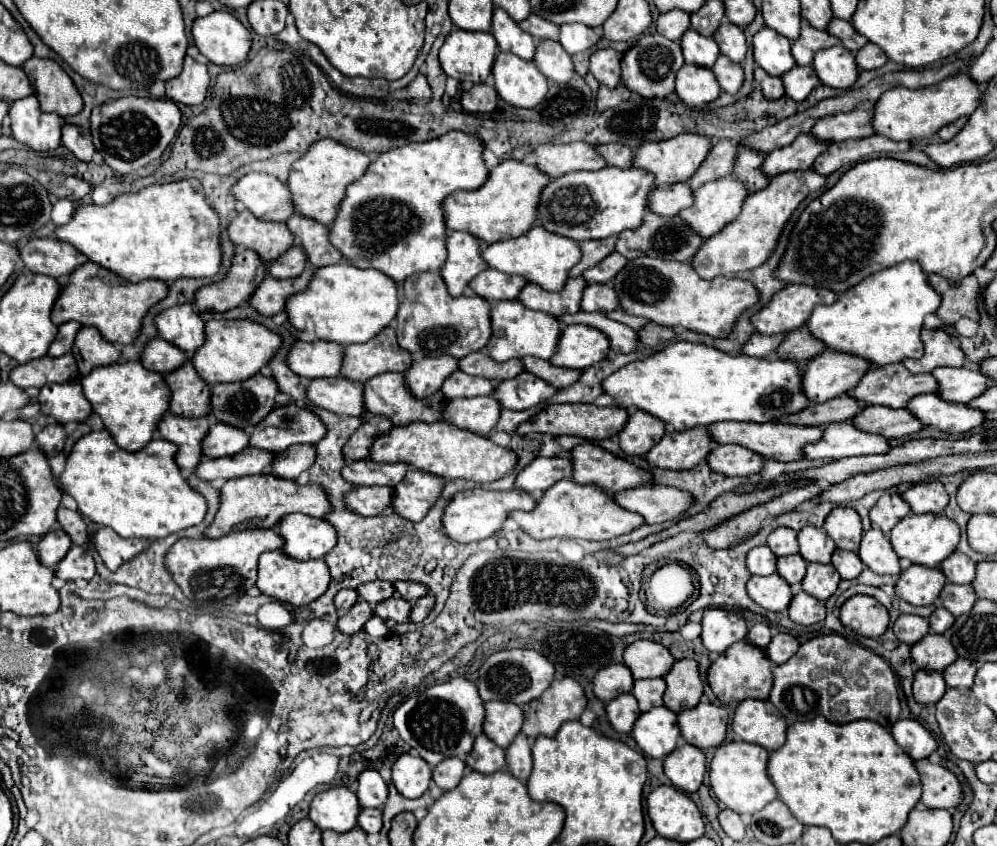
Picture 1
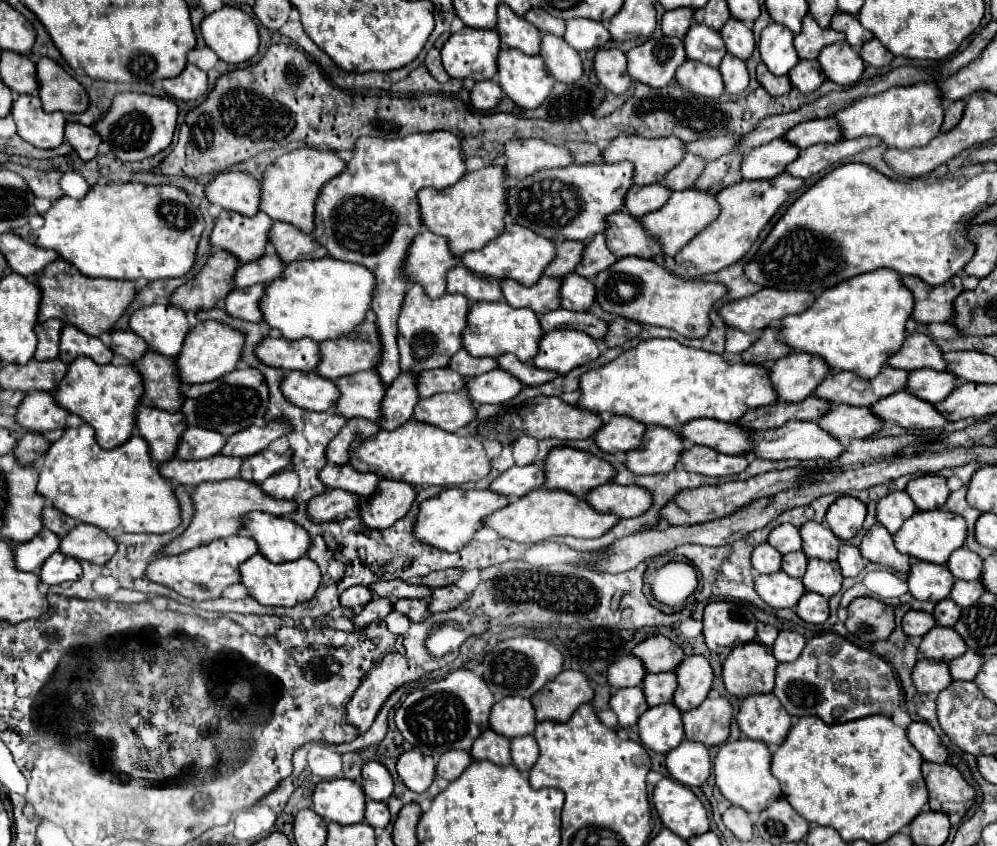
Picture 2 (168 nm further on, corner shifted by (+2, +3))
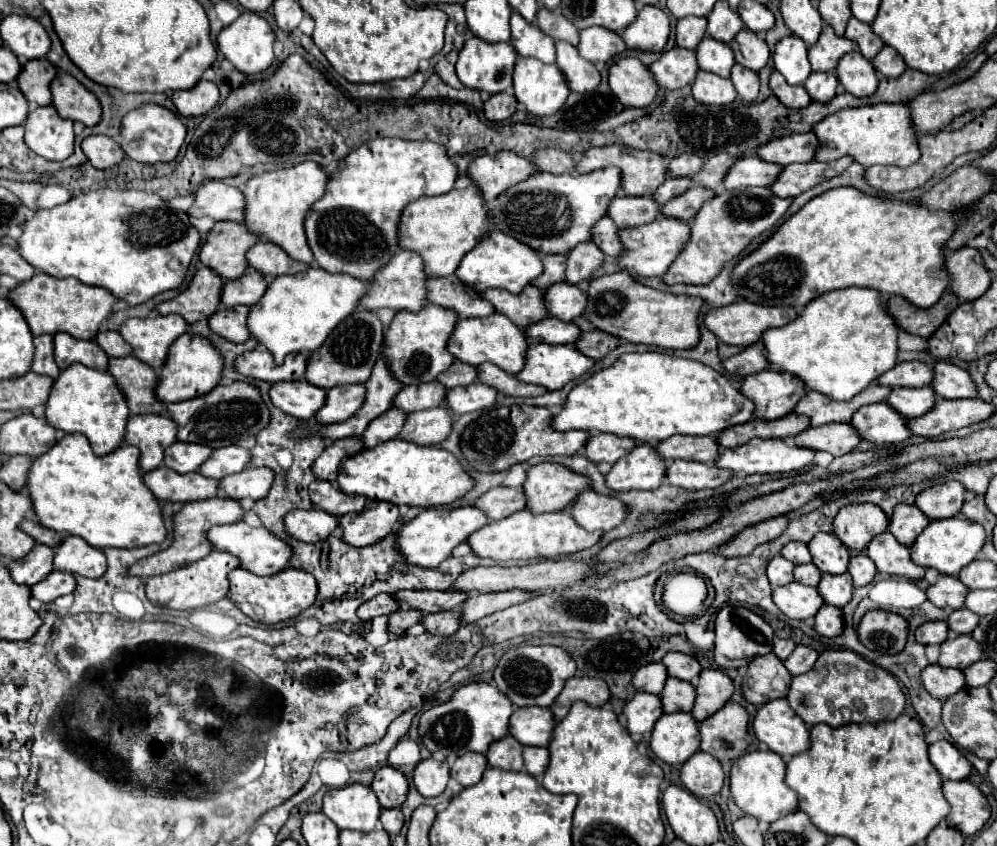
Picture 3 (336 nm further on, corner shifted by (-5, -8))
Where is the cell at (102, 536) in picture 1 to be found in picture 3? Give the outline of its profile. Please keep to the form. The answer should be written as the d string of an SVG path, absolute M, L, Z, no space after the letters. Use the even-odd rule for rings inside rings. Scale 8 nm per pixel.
M64 537L62 543L56 547L54 555L54 569L76 573L82 577L100 577L104 575L106 559L102 551L92 551L88 543L76 537Z

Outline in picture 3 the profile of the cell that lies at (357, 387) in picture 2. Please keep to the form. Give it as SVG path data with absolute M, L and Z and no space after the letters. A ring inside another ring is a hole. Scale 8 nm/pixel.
M364 385L332 387L326 391L326 401L314 417L322 425L338 423L340 419L348 419L348 415L354 415L360 409L360 403L364 403Z

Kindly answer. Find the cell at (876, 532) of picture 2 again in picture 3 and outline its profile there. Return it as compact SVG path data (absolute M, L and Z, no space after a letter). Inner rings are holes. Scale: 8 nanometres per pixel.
M886 531L880 533L868 545L868 557L876 563L878 571L908 579L924 579L924 567L910 559L910 549L896 541L896 537Z

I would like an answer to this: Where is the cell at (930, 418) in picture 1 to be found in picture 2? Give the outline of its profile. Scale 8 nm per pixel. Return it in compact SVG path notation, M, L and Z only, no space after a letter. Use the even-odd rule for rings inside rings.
M905 390L879 400L871 406L871 410L883 422L893 422L905 430L941 430L949 424L949 420L939 414L933 404Z

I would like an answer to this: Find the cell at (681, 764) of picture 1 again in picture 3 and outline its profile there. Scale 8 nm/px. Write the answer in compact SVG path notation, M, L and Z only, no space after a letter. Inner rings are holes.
M698 751L684 763L680 771L680 779L692 795L708 799L720 793L724 785L724 771L718 759L714 759L708 753Z

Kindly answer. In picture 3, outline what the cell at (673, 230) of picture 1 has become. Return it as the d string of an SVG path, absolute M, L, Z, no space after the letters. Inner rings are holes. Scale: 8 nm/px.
M606 215L592 227L592 241L608 257L620 255L620 239L616 239L616 225Z

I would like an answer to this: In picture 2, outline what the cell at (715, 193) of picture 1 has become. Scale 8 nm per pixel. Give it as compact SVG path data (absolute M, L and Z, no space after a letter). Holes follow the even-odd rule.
M689 188L685 192L673 192L669 202L663 208L645 214L639 220L645 226L645 230L661 242L665 256L675 256L685 244L689 244L689 240L693 240L693 236L697 236L705 228L705 224L711 224L713 220L717 220L719 212L721 212L721 206L719 206L715 194L697 190L697 188Z

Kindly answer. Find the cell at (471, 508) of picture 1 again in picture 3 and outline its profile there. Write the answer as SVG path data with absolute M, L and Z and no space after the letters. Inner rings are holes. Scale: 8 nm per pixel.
M470 505L452 509L452 511L448 511L448 509L424 509L412 521L404 523L396 531L394 549L400 555L404 555L406 563L416 565L416 567L424 567L424 569L432 569L432 567L438 567L444 559L448 559L452 549L456 545L464 543L470 533L484 527L486 523L488 523L488 519L484 519L484 515L480 515L480 511L476 511L476 507L470 507Z

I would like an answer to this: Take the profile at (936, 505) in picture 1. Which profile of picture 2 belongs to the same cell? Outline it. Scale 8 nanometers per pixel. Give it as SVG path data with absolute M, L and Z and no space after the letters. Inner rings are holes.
M923 474L907 484L907 494L915 502L917 510L937 510L943 508L949 496L949 488L943 476Z

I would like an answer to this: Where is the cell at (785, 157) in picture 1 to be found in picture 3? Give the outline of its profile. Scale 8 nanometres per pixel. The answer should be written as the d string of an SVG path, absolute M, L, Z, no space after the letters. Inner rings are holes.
M740 157L734 161L734 165L724 175L724 187L726 189L740 189L740 187L768 187L776 181L776 175L780 175L778 165L764 163L756 157Z

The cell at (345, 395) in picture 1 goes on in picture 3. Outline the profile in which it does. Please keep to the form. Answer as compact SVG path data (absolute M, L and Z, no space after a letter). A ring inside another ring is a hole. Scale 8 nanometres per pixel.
M280 381L270 389L274 407L300 421L308 421L324 405L326 391L312 387L308 381Z

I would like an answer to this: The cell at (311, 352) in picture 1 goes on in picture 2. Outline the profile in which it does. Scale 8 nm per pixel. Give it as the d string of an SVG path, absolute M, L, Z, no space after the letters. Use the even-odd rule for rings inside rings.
M265 338L257 350L257 358L261 358L265 364L281 368L285 372L289 370L301 370L301 372L313 372L317 370L317 364L321 360L321 350L315 340L285 340L285 338Z

